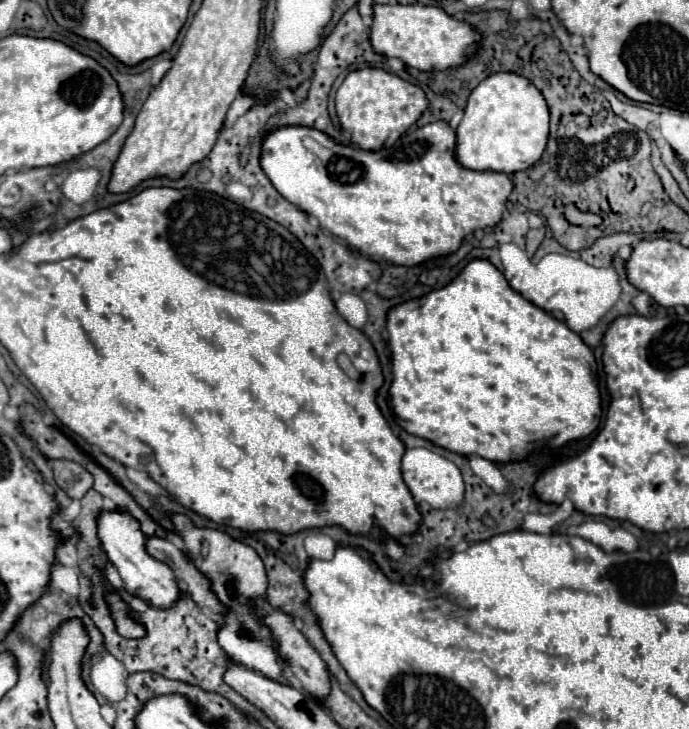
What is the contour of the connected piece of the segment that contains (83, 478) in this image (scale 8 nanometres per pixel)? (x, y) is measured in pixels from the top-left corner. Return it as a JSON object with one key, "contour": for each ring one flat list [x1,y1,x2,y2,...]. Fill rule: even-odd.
{"contour":[[49,460,49,464,55,472,55,482,71,498,81,498,93,486,93,476,85,466,69,460]]}

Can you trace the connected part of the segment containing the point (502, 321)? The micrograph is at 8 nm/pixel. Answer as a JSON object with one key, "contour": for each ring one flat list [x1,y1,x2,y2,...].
{"contour":[[473,260,445,288,433,290,419,300,411,300,401,306,395,306,387,318,387,332,389,332,389,346,393,350,393,384,389,388,391,404,397,414,399,426,413,436,425,438,441,448,461,454,461,456,477,454,485,460,507,464,507,460,525,460,527,454,531,454,531,452,527,452,527,444,531,444,531,442,539,442,539,440,547,440,547,438,561,438,559,442,561,442,561,446,565,446,569,442,583,440,583,438,591,436,599,428,603,408,601,408,601,392,599,392,599,374,597,374,595,354,581,340,581,336,577,332,571,332,571,328,567,328,567,324,559,322,551,314,543,312,541,308,537,308,535,304,525,300,519,292,515,292,507,284,505,276,489,260]]}

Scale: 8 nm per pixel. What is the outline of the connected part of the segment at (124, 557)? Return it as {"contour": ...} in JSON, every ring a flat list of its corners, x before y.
{"contour":[[113,510,113,512,101,512,97,516,97,536,101,540,101,546,107,554,107,558,113,562,117,572,121,574,125,582,125,590,141,600,149,600,151,606,157,608,169,608,179,598,179,586,175,582,175,576,167,564,155,560,153,556,147,556,147,548,143,544,147,542,141,524,131,516,127,510]]}

